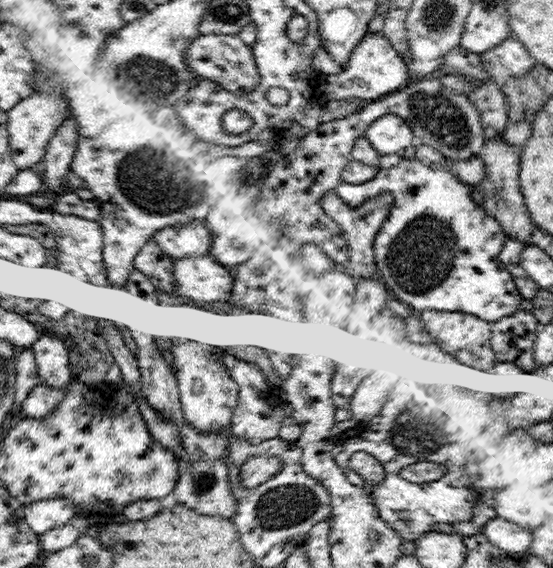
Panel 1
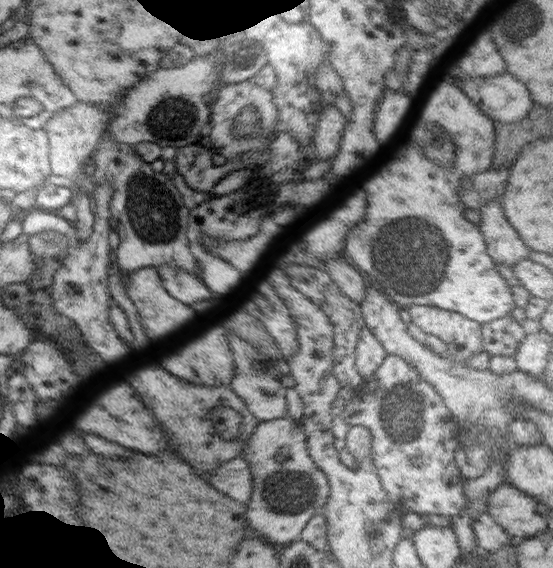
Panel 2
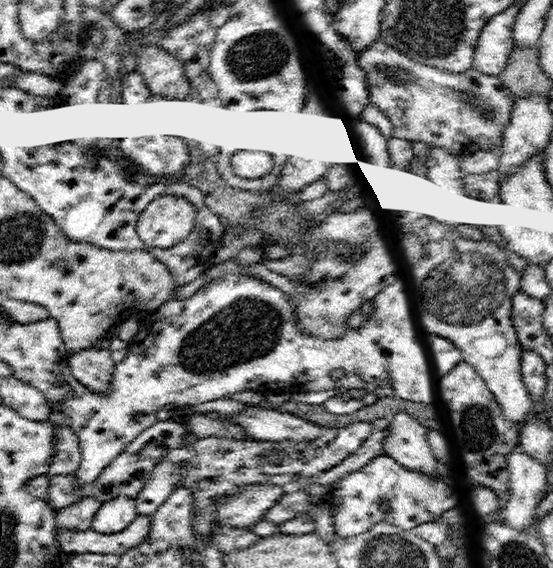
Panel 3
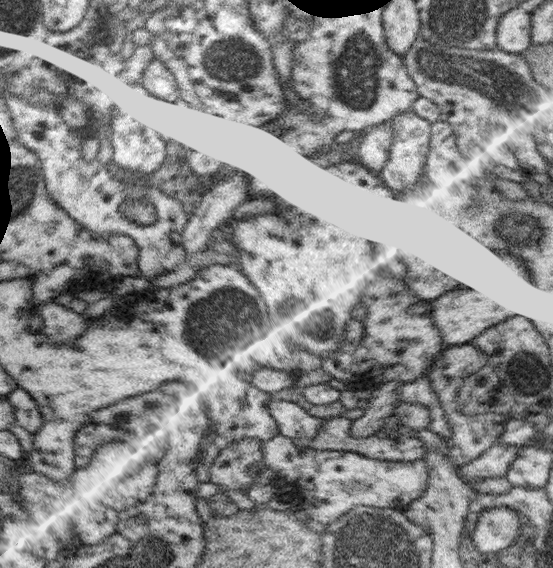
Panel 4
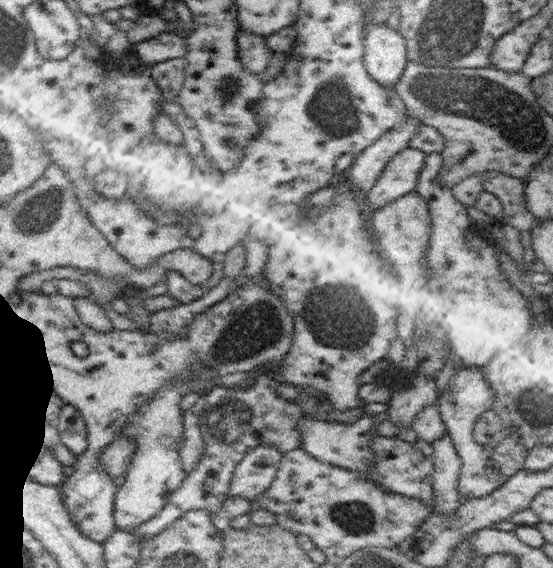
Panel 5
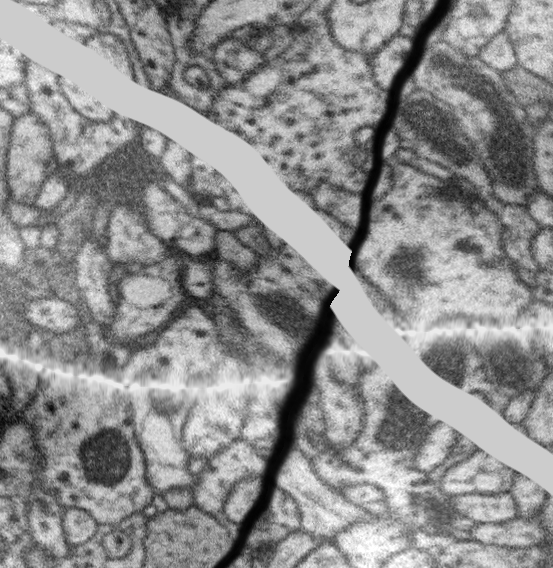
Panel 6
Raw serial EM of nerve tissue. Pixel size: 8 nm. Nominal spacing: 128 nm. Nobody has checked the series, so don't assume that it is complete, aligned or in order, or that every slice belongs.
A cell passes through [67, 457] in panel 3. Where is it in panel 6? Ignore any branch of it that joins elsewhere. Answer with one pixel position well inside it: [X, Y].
[24, 378]

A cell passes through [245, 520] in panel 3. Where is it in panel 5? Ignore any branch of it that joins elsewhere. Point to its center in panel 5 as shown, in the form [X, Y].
[252, 478]

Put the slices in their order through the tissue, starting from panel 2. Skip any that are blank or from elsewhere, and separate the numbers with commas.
2, 1, 6, 5, 4, 3

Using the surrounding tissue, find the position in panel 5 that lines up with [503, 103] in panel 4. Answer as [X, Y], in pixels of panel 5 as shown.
[499, 127]

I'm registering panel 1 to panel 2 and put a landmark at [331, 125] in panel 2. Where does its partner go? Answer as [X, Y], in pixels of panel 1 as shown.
[320, 86]

